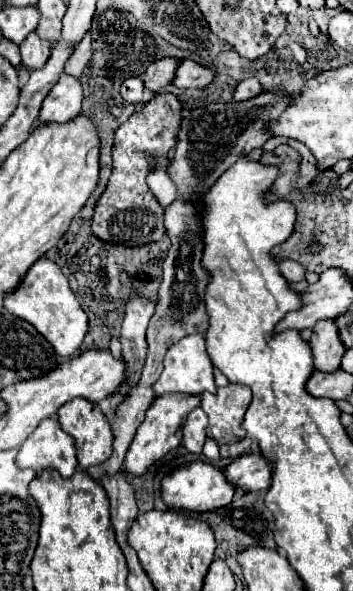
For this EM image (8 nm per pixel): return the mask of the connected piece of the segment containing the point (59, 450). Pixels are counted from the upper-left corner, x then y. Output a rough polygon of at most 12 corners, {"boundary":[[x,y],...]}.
{"boundary":[[58,419],[24,441],[18,467],[72,477],[76,441]]}

